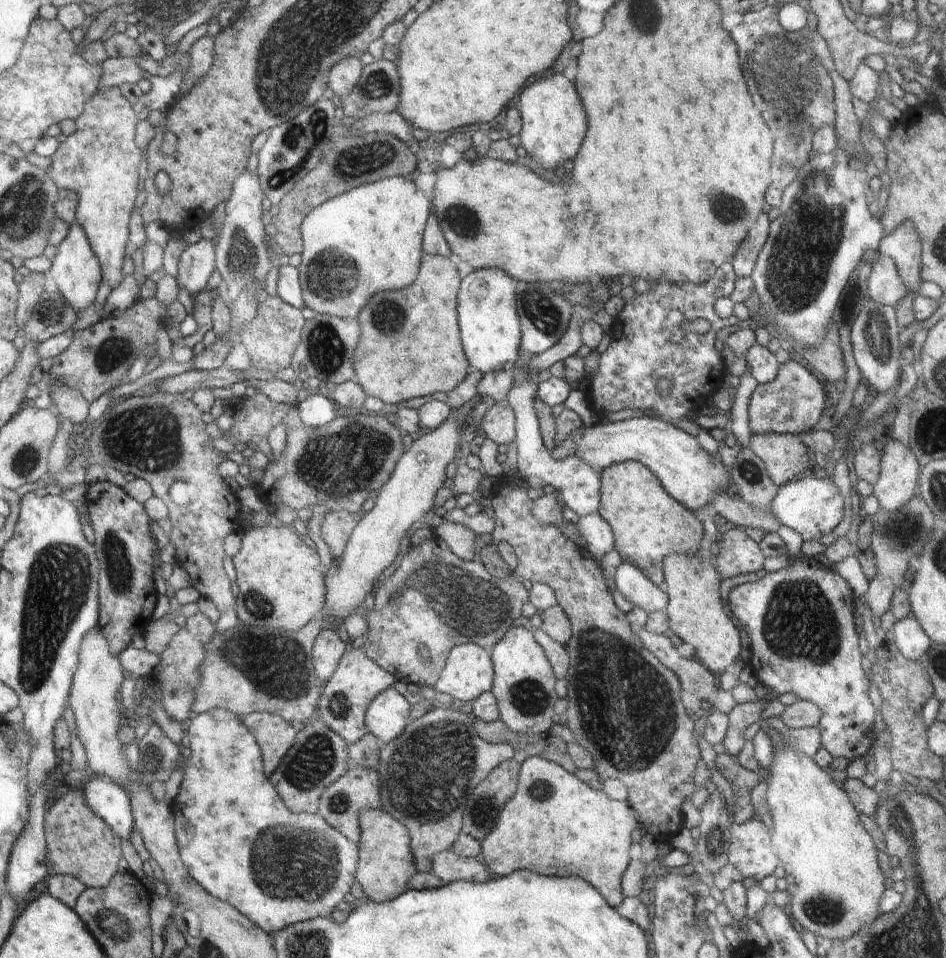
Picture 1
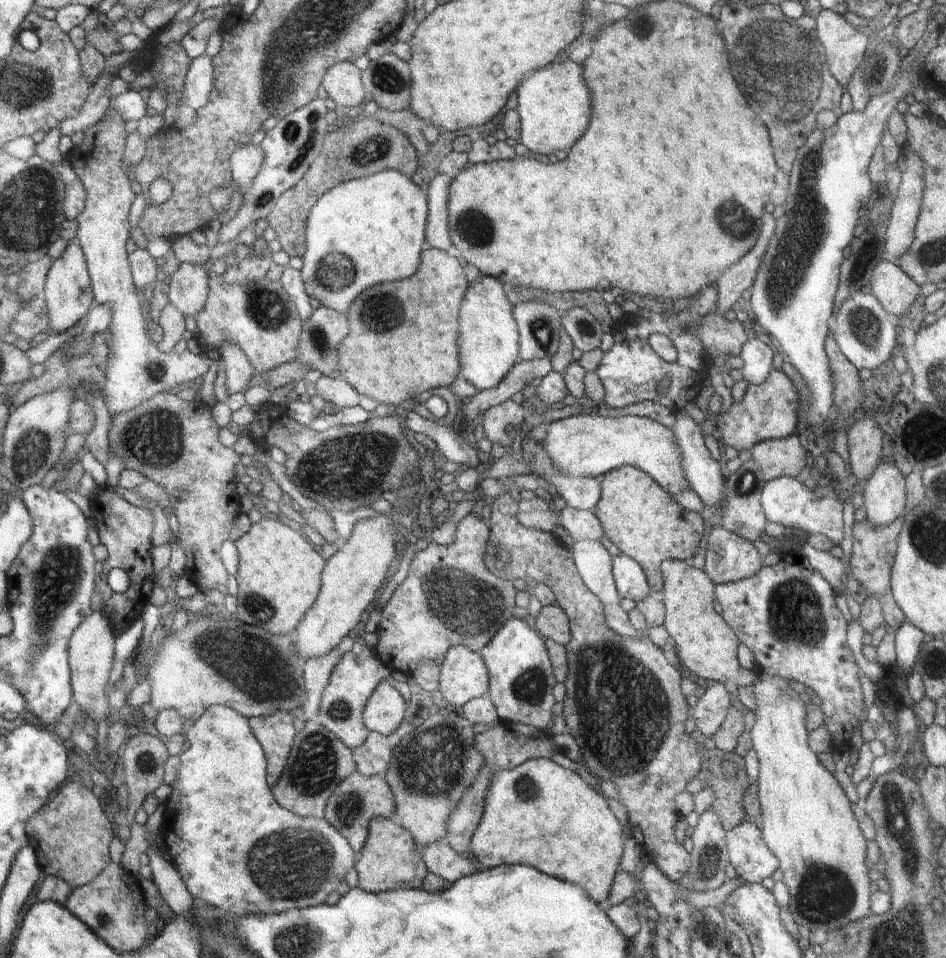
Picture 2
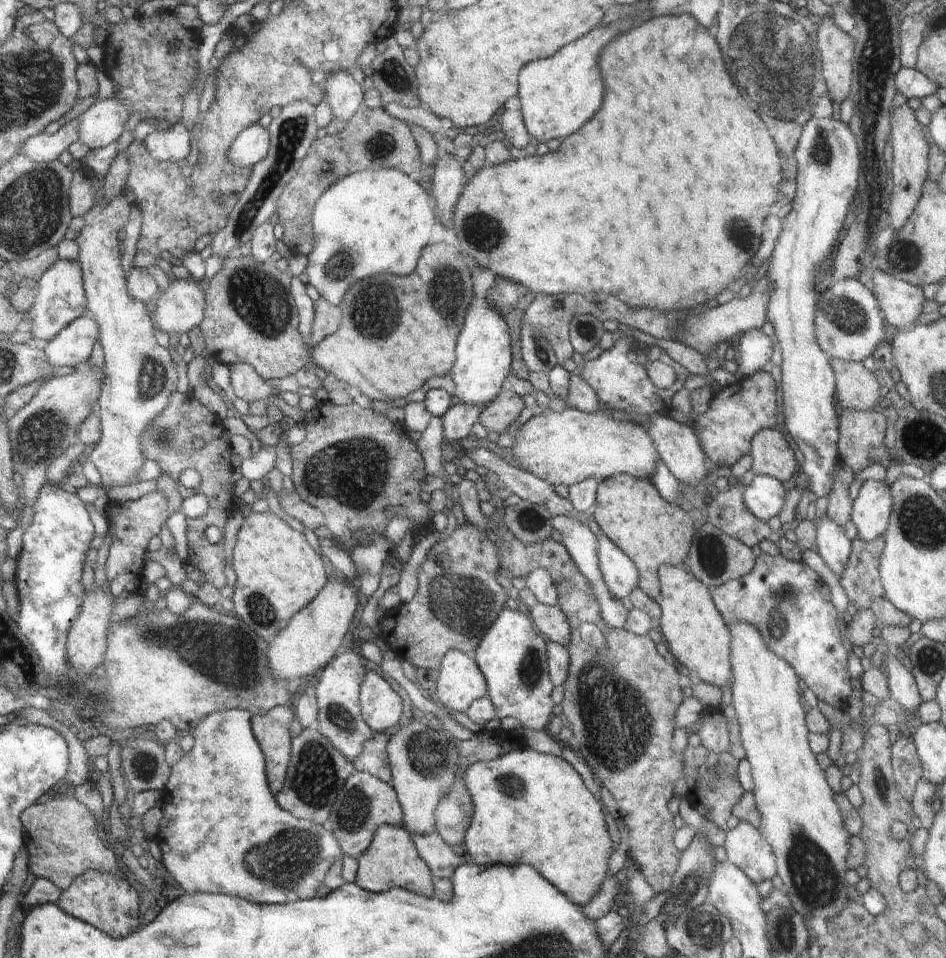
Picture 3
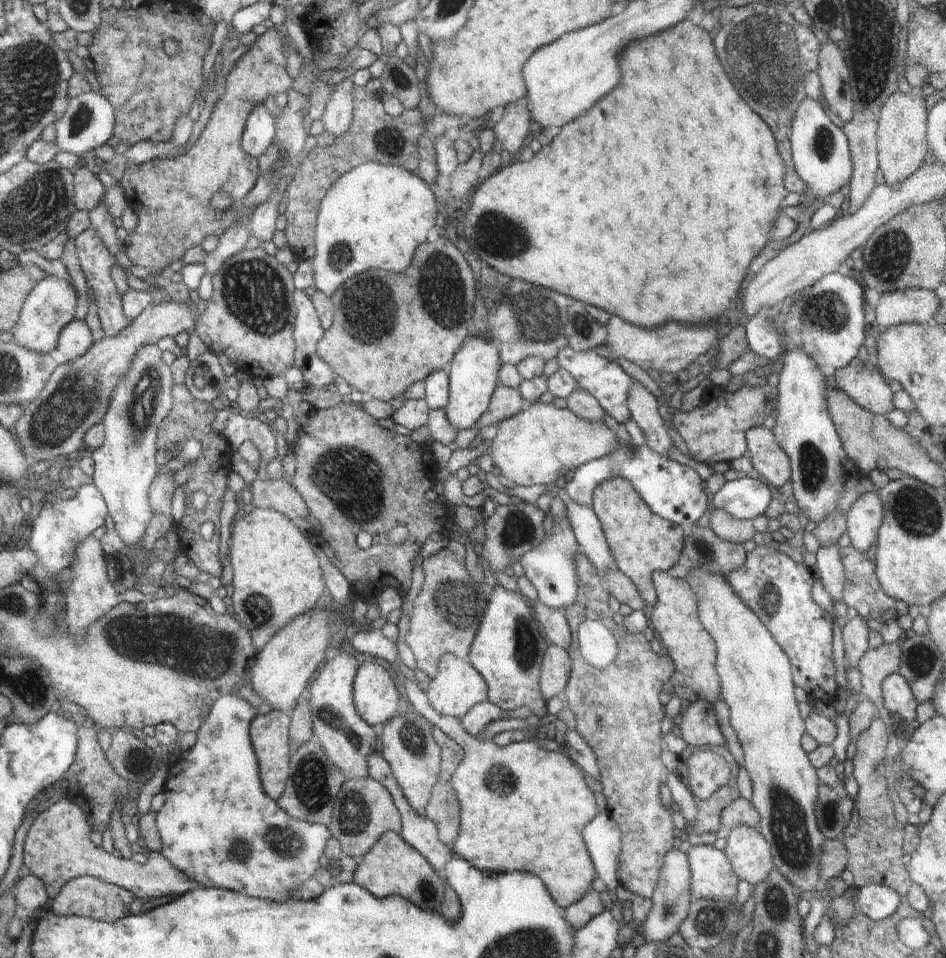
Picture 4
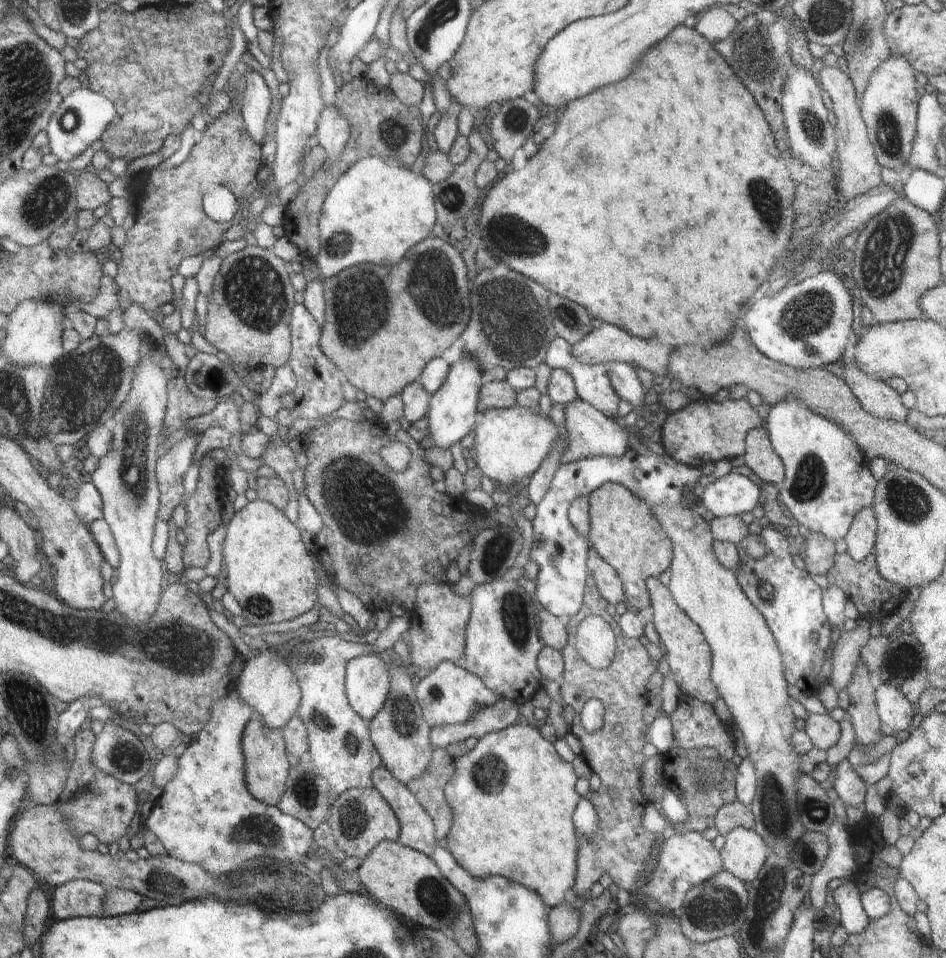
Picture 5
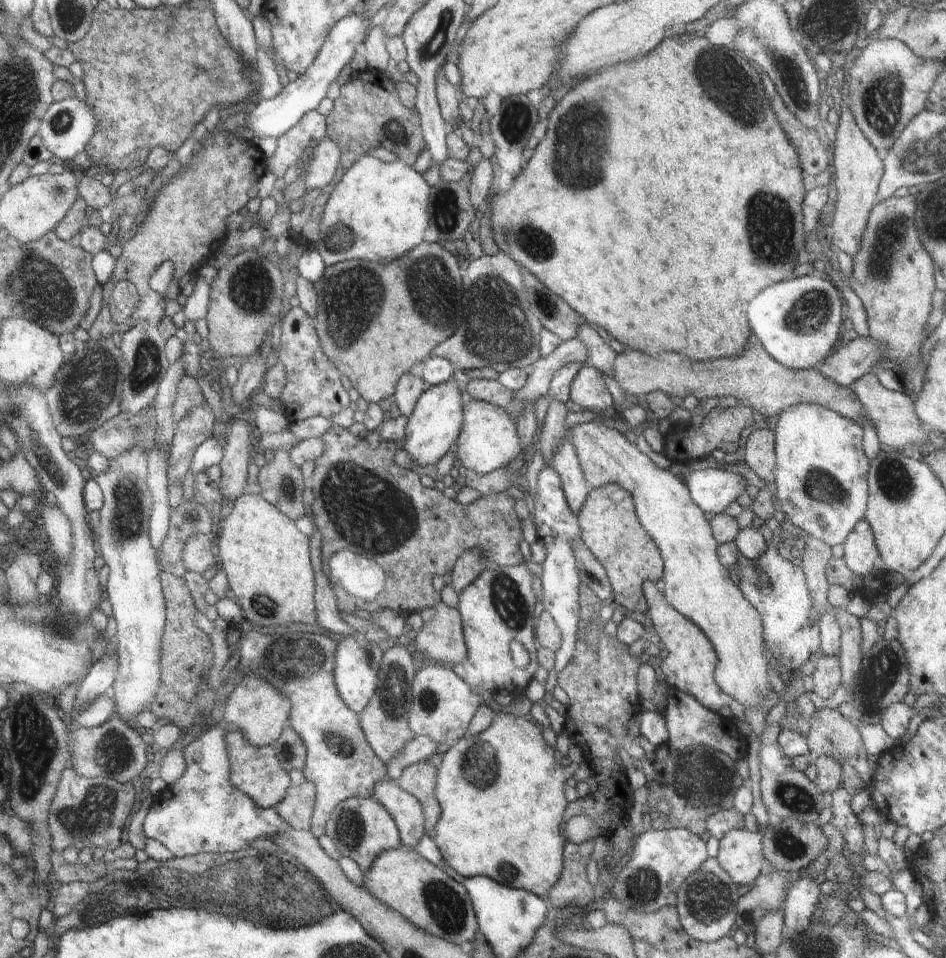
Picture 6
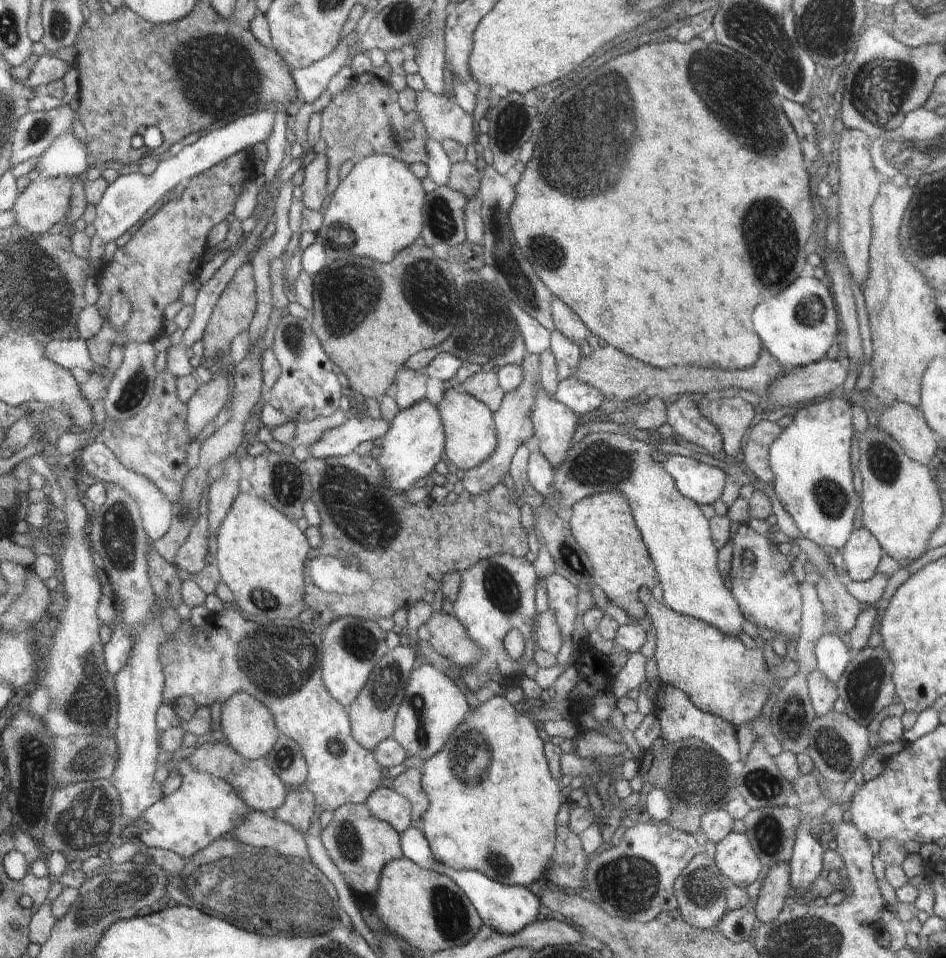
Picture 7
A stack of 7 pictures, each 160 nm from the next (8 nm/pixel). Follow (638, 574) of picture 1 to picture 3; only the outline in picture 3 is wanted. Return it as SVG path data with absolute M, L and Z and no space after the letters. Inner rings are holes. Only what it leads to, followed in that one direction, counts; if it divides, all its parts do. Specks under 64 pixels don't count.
M603 537L597 541L600 570L606 584L616 598L629 596L639 586L637 566L609 538Z

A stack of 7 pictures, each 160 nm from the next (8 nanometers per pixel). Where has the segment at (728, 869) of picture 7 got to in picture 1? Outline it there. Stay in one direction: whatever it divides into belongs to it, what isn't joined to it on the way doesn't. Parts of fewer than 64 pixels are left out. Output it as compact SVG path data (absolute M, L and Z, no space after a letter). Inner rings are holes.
M762 822L730 824L730 842L729 864L742 877L752 878L759 884L776 870L779 854L772 848L770 834Z

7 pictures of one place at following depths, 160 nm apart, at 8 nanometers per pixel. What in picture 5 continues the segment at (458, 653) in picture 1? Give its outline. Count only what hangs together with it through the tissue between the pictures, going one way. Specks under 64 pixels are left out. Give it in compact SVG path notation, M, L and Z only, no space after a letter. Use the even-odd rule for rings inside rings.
M444 661L439 667L434 668L432 671L425 671L421 673L421 680L416 686L416 697L419 700L419 705L422 706L423 718L427 721L427 724L431 728L436 727L451 727L454 725L461 725L462 722L470 720L480 708L486 708L486 706L494 705L499 699L491 692L490 689L484 685L484 682L480 680L478 676L467 672L461 665L454 665L452 662Z

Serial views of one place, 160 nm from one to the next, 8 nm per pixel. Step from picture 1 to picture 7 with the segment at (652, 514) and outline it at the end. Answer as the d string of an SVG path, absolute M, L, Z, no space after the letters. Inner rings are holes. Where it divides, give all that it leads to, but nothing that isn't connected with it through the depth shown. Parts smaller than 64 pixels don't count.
M604 492L582 499L571 508L569 526L580 549L588 556L592 566L595 586L600 587L609 602L634 622L648 618L647 606L639 600L643 588L649 591L660 588L660 576L650 560L647 546L634 526L634 514L630 512L627 497L620 492Z

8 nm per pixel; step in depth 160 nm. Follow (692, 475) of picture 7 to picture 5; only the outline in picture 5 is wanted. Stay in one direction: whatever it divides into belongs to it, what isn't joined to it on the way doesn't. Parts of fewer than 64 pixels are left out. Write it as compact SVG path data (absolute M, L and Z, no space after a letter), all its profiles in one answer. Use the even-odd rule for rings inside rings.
M736 472L717 478L704 487L699 486L698 490L700 491L698 500L703 502L704 506L714 517L728 516L728 514L741 517L744 512L750 512L750 510L754 509L754 506L760 500L760 494L762 494L760 488L750 478L744 478L742 474L736 474Z

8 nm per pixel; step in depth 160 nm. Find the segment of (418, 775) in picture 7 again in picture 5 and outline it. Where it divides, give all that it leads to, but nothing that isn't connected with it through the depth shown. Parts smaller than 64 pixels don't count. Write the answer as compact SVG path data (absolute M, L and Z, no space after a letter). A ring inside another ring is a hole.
M436 748L427 772L406 784L433 821L435 838L441 844L447 839L454 823L454 814L444 793L444 788L452 776L454 776L453 759L446 749Z

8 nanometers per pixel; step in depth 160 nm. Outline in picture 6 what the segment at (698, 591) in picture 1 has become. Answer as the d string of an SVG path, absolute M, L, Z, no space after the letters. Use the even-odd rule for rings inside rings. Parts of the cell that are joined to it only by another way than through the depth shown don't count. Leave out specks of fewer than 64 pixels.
M647 582L643 588L643 596L648 600L651 612L646 615L650 620L655 633L660 639L661 662L660 669L664 676L665 682L669 687L676 688L685 694L690 694L702 706L714 712L720 711L724 707L730 708L734 718L744 718L744 704L735 700L732 696L727 696L719 684L715 681L715 672L719 668L719 654L712 645L707 634L682 613L674 608L660 592L654 582Z

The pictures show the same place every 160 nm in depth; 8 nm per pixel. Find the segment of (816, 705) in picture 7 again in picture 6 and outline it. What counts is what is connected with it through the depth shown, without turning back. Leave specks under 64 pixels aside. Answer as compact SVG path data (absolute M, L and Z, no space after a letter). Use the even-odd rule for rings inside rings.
M839 656L818 658L811 677L814 680L814 693L823 700L823 704L832 697L841 686L841 668Z

